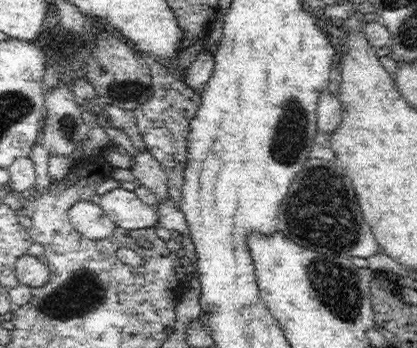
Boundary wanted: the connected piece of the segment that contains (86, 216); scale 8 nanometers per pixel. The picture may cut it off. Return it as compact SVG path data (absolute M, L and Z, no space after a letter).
M78 200L68 212L71 226L85 238L106 239L114 233L117 225L106 212L91 200Z

